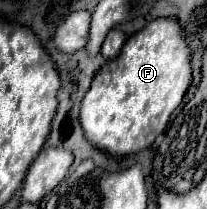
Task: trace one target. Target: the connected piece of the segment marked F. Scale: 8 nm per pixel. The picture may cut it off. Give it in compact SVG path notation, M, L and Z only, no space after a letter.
M154 19L142 31L128 37L120 55L94 75L80 109L86 139L116 159L148 149L164 133L170 115L180 105L190 83L190 49L180 35L178 21Z

